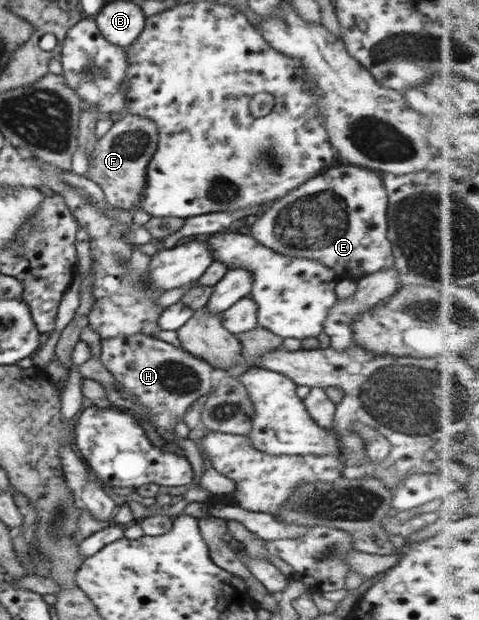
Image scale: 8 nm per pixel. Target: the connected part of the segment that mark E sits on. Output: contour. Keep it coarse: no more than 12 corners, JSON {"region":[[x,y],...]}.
{"region":[[332,167],[250,220],[282,255],[395,267],[378,175]]}

